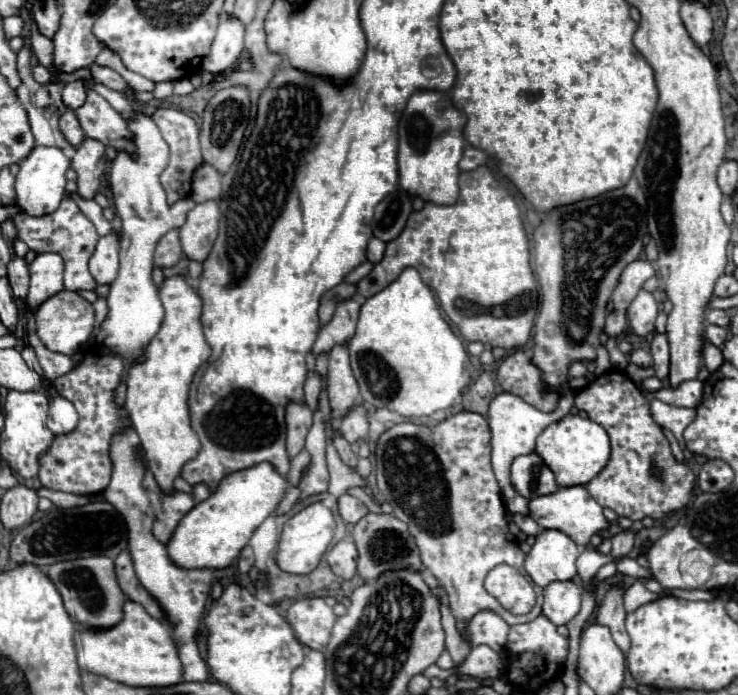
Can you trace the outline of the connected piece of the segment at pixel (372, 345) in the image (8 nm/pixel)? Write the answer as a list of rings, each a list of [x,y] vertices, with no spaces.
[[[407,267],[393,283],[365,299],[359,311],[357,331],[349,341],[351,369],[363,401],[385,407],[403,417],[423,417],[447,409],[469,385],[467,351],[461,339],[441,317],[431,289],[413,267]]]

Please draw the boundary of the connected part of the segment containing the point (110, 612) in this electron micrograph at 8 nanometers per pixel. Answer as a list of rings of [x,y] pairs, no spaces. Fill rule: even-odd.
[[[93,555],[85,559],[65,561],[65,565],[55,565],[47,569],[49,579],[53,579],[57,591],[63,597],[65,609],[69,615],[85,629],[107,629],[121,621],[121,607],[125,603],[125,595],[117,585],[113,561],[103,555]]]

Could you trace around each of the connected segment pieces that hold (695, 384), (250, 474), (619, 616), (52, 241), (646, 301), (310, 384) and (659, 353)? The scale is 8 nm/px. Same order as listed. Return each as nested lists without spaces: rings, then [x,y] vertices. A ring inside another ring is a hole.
[[[689,379],[679,383],[677,389],[661,389],[653,395],[647,395],[647,399],[657,397],[659,401],[667,403],[667,405],[675,405],[675,407],[695,407],[701,401],[703,395],[703,383],[697,379]]]
[[[259,463],[245,471],[227,475],[209,499],[197,503],[177,525],[167,543],[173,563],[185,569],[223,569],[229,567],[247,545],[255,529],[275,511],[289,483],[275,473],[269,463]]]
[[[613,585],[601,605],[597,607],[597,623],[605,625],[611,629],[613,641],[619,645],[619,649],[623,653],[629,651],[629,635],[625,631],[625,607],[623,607],[623,593],[625,593],[625,585]]]
[[[65,197],[61,201],[59,209],[51,215],[31,217],[31,215],[25,215],[25,213],[17,213],[13,221],[15,221],[15,227],[17,227],[19,239],[25,241],[29,245],[29,249],[33,249],[35,253],[55,251],[63,257],[63,261],[65,261],[65,289],[81,291],[81,289],[95,289],[97,287],[97,281],[89,273],[89,259],[95,251],[99,235],[97,235],[93,223],[81,213],[77,203],[71,201],[71,197]]]
[[[641,289],[627,309],[627,319],[629,319],[629,325],[635,331],[635,335],[645,337],[645,335],[653,333],[655,317],[657,317],[657,301],[649,291]]]
[[[309,373],[307,381],[305,381],[305,401],[311,411],[317,411],[319,395],[321,395],[321,379],[315,373]]]
[[[655,335],[651,341],[651,353],[653,353],[653,369],[657,379],[667,379],[669,377],[669,341],[665,335]]]

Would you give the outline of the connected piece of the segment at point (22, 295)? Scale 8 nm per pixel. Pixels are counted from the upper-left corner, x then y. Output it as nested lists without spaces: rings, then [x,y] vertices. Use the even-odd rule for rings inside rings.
[[[13,257],[9,261],[7,275],[11,279],[11,289],[13,289],[15,297],[21,299],[27,305],[27,293],[29,293],[29,269],[27,269],[27,263],[23,259],[19,259],[19,257]]]

